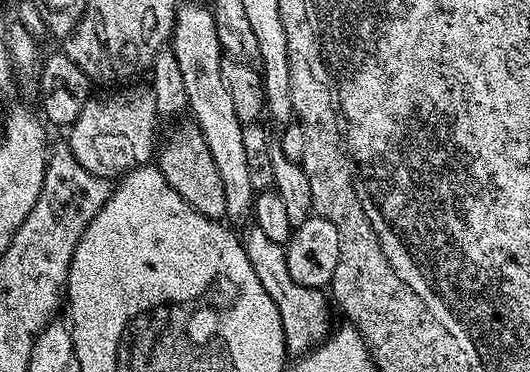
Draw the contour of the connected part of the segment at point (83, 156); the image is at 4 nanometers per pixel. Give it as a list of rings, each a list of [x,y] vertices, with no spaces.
[[[133,82],[130,84],[122,85],[118,88],[113,88],[110,90],[103,90],[101,94],[91,94],[87,100],[87,102],[84,103],[84,106],[82,110],[80,110],[79,118],[76,119],[76,122],[74,122],[72,125],[70,125],[69,131],[70,134],[67,134],[67,139],[69,141],[69,149],[72,150],[72,156],[76,159],[77,162],[85,170],[87,170],[89,173],[95,173],[97,176],[104,176],[106,178],[113,178],[117,175],[123,174],[128,171],[128,169],[132,167],[141,167],[142,164],[148,163],[155,152],[155,143],[153,144],[153,138],[155,136],[155,124],[156,122],[159,122],[158,117],[158,107],[156,105],[155,101],[155,92],[153,90],[153,87],[150,83],[145,82],[145,84],[137,84],[141,82]]]

